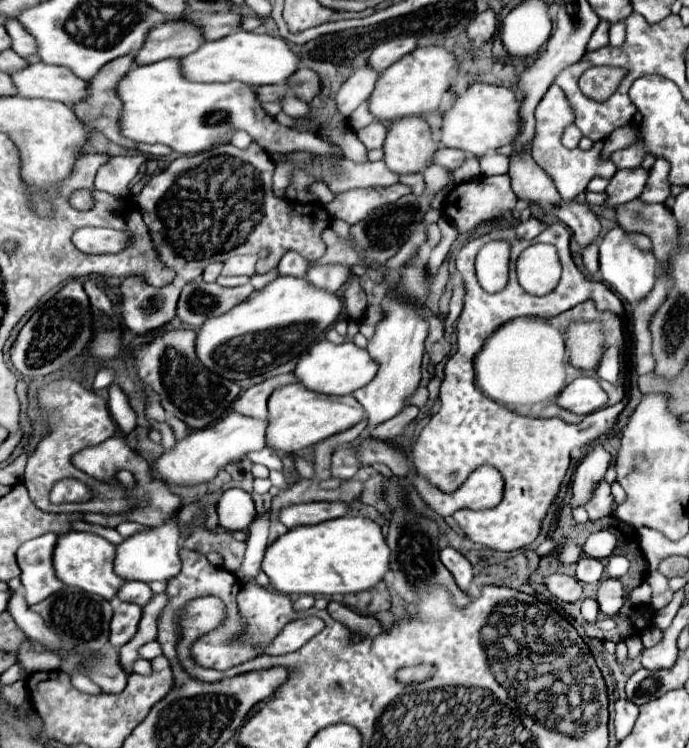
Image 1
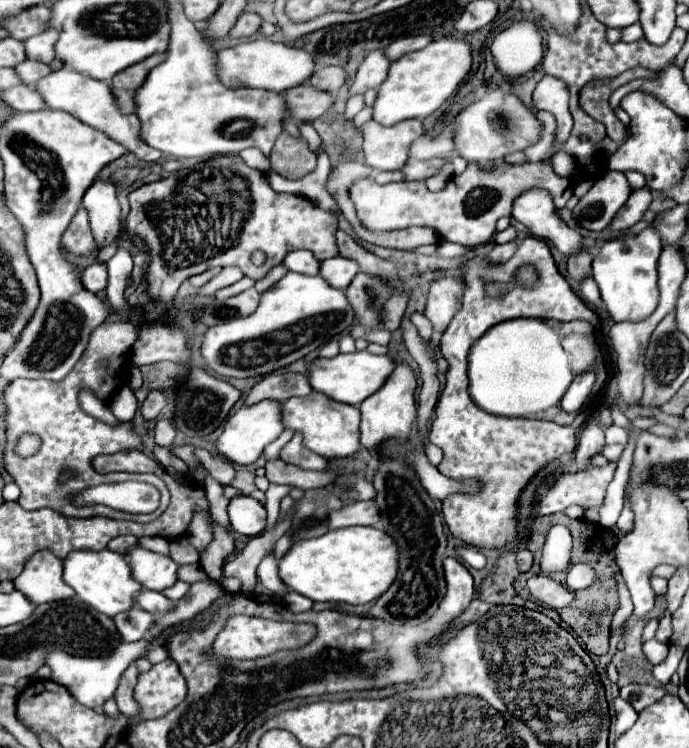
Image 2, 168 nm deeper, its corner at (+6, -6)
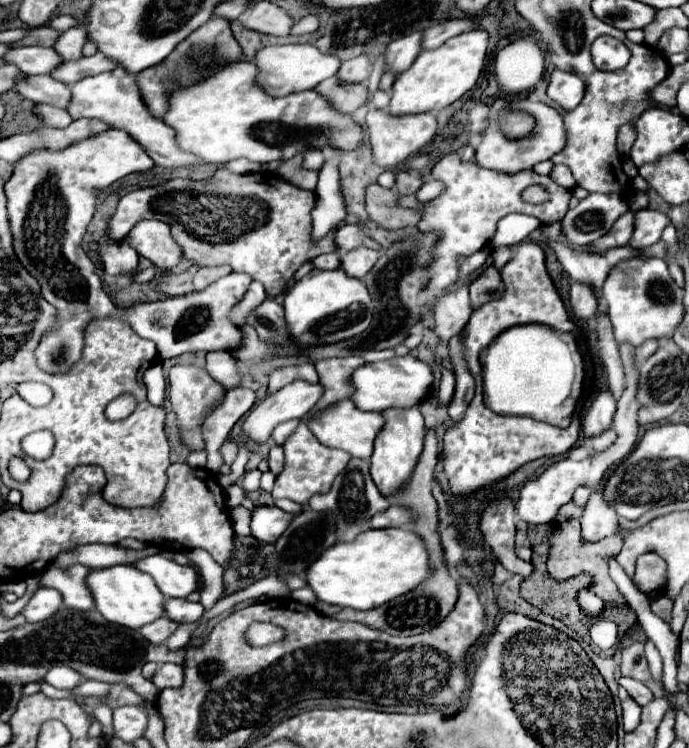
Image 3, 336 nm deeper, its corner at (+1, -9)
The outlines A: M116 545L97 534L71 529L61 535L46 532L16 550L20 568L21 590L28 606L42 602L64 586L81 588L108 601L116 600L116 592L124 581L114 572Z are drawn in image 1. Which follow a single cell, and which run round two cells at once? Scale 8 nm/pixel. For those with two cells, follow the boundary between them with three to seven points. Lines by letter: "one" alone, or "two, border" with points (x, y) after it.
A: two, border (58, 535), (53, 544), (51, 563), (54, 575), (64, 585)

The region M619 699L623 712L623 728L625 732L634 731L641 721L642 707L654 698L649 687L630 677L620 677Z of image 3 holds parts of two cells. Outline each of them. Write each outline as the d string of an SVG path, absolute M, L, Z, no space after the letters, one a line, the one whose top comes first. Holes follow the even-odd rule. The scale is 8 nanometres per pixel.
M624 676L619 679L620 681L617 683L620 683L620 686L627 691L629 697L632 697L632 699L636 701L636 704L644 707L655 698L655 695L650 688L646 687L646 685L640 683L639 681Z
M619 686L619 699L622 701L624 731L634 731L641 721L642 706L636 704L636 701L629 697L627 691L621 686Z

